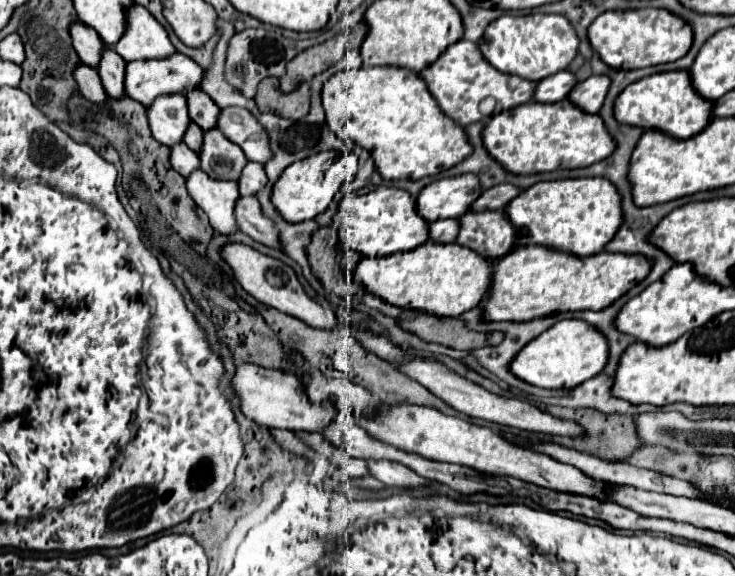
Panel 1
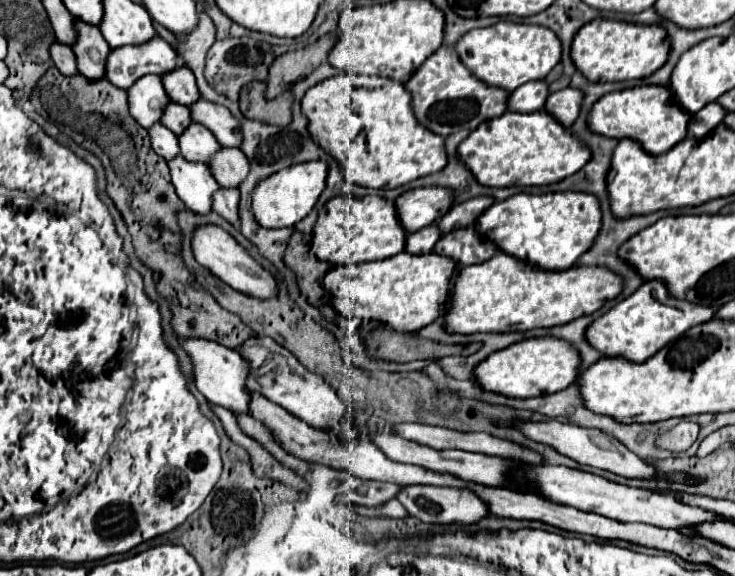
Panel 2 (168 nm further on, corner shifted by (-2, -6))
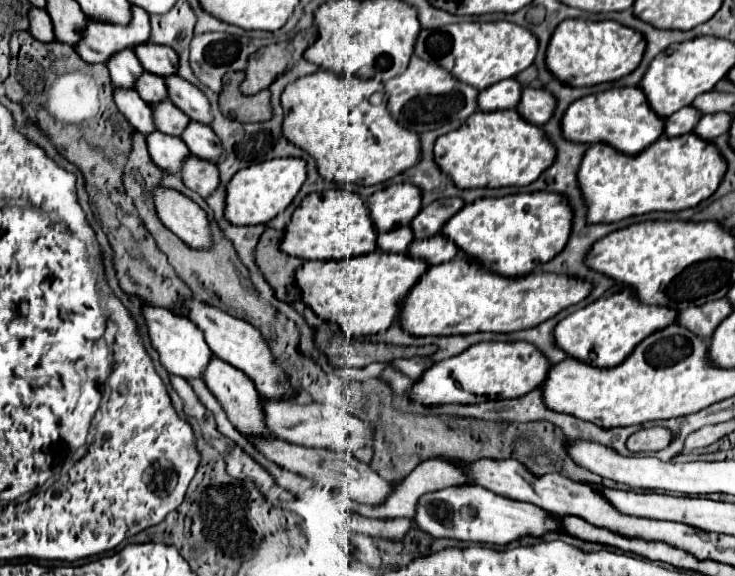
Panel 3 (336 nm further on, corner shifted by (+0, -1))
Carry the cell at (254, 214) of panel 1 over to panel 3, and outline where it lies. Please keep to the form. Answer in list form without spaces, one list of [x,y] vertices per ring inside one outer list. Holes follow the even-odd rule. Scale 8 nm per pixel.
[[[189,157],[183,169],[183,183],[199,193],[201,197],[209,197],[219,187],[219,171],[213,163],[201,161],[197,157]]]

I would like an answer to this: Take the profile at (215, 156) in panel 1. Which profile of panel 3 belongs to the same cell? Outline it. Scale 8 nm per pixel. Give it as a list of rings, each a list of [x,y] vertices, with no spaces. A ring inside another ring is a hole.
[[[171,101],[157,103],[151,109],[153,109],[155,125],[159,131],[173,137],[181,137],[181,131],[185,131],[185,123],[189,123],[187,115],[181,109],[177,109]]]

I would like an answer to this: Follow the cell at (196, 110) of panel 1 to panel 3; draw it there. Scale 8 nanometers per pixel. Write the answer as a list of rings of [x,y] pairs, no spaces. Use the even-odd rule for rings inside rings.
[[[147,43],[147,45],[135,47],[135,53],[137,53],[141,65],[145,67],[145,71],[149,71],[153,75],[161,75],[161,77],[177,75],[179,59],[171,47]]]

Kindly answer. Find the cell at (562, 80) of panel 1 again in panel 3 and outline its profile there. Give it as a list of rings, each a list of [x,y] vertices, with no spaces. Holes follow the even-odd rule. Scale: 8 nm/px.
[[[517,79],[499,81],[479,93],[479,99],[477,99],[479,109],[481,111],[497,111],[497,109],[509,109],[509,107],[515,109],[519,105],[521,91],[523,91],[523,85]]]

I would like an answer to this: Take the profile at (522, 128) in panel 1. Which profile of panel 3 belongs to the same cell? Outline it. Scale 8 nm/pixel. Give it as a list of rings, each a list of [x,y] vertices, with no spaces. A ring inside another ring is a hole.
[[[517,109],[477,111],[459,129],[435,141],[435,159],[457,187],[509,187],[529,185],[539,179],[541,171],[557,159],[557,149],[549,143],[545,131],[525,121]]]

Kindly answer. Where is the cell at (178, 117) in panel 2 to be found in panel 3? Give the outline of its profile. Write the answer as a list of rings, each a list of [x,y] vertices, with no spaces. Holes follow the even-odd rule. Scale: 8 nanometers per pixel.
[[[143,73],[143,75],[141,75],[141,79],[137,81],[137,89],[135,89],[135,91],[139,91],[139,95],[141,95],[149,105],[167,101],[165,81],[159,79],[157,75],[151,75],[151,73]]]

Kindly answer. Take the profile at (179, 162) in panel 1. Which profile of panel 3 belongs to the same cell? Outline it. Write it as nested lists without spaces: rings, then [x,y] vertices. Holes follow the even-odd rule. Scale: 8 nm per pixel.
[[[115,89],[115,103],[119,111],[129,119],[129,123],[135,127],[135,131],[143,135],[151,135],[157,131],[151,115],[151,107],[137,95],[137,91],[123,91]]]

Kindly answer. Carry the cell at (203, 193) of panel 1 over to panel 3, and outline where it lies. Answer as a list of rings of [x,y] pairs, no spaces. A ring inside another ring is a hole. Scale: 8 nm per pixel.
[[[155,131],[147,135],[147,147],[157,167],[161,167],[165,173],[181,177],[181,167],[185,167],[185,159],[189,159],[191,155],[181,139]]]

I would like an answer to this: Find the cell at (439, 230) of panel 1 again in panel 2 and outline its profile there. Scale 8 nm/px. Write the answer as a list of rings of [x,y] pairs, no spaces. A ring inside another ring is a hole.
[[[425,226],[417,232],[411,232],[405,240],[405,252],[409,254],[429,254],[431,248],[435,246],[435,240],[441,238],[441,232],[437,226]]]

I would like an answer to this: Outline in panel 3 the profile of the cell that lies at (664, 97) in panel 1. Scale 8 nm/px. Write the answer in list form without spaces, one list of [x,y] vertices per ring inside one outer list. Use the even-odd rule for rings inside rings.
[[[613,87],[595,95],[577,99],[565,111],[561,121],[563,135],[579,143],[609,143],[621,153],[637,155],[655,143],[665,131],[665,119],[659,117],[639,87]]]

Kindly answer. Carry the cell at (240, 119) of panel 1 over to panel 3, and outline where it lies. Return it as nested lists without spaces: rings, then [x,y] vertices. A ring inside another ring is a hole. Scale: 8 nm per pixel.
[[[179,75],[165,77],[165,83],[169,89],[169,101],[177,105],[185,115],[189,115],[189,119],[197,119],[197,123],[205,125],[213,123],[211,105],[203,91],[199,91],[195,85],[181,79]]]

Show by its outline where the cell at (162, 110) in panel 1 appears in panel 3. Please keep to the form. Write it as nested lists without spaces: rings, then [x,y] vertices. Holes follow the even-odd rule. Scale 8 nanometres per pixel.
[[[129,49],[113,55],[109,59],[107,67],[109,67],[109,73],[111,73],[113,85],[117,89],[135,89],[137,79],[145,73],[145,69],[141,67],[135,51],[129,51]]]

